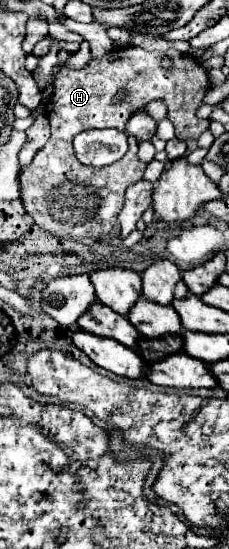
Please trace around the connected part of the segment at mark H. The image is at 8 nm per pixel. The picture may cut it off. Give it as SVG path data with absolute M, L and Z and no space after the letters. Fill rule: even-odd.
M133 46L119 48L115 52L109 52L103 58L91 58L85 68L79 68L79 70L63 68L57 74L53 86L55 86L55 92L53 92L53 96L49 98L49 102L45 106L45 114L51 122L51 138L49 138L47 146L43 146L35 154L33 162L21 170L21 202L23 202L25 210L29 210L29 204L99 204L101 206L101 200L115 200L115 190L125 190L125 186L135 184L137 180L143 178L143 172L145 172L147 164L137 158L139 142L132 136L128 137L128 151L119 162L115 162L107 168L93 168L93 166L81 164L75 158L71 142L73 142L75 134L79 134L83 130L117 128L117 130L123 132L129 116L133 112L137 112L139 108L143 108L147 102L157 100L157 98L165 100L165 104L167 104L167 117L174 124L176 138L181 138L181 140L195 138L197 140L199 134L209 128L209 120L201 120L201 118L195 116L195 110L203 104L201 100L203 100L203 96L209 88L207 72L195 62L195 58L183 56L173 48L169 52L145 52L143 48L133 48ZM165 56L169 56L171 62L173 62L171 70L163 68L163 58ZM121 90L125 92L125 98L121 102L113 102L115 94L121 92Z

